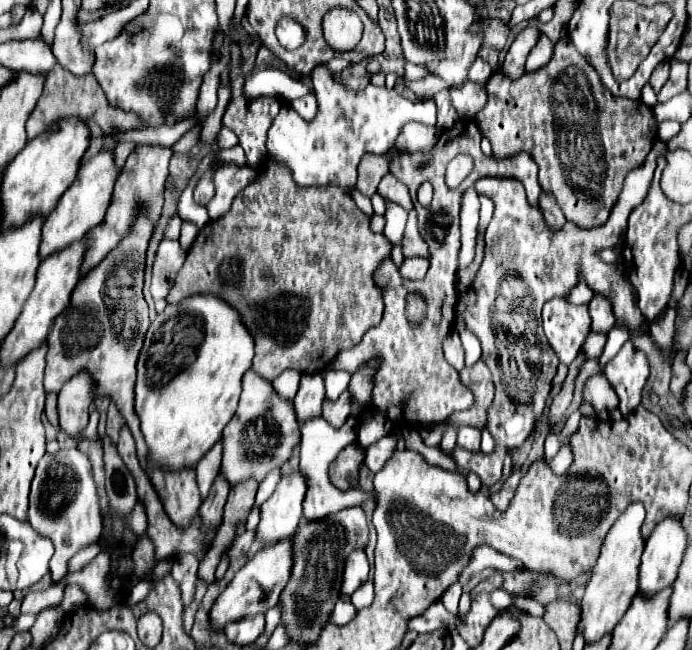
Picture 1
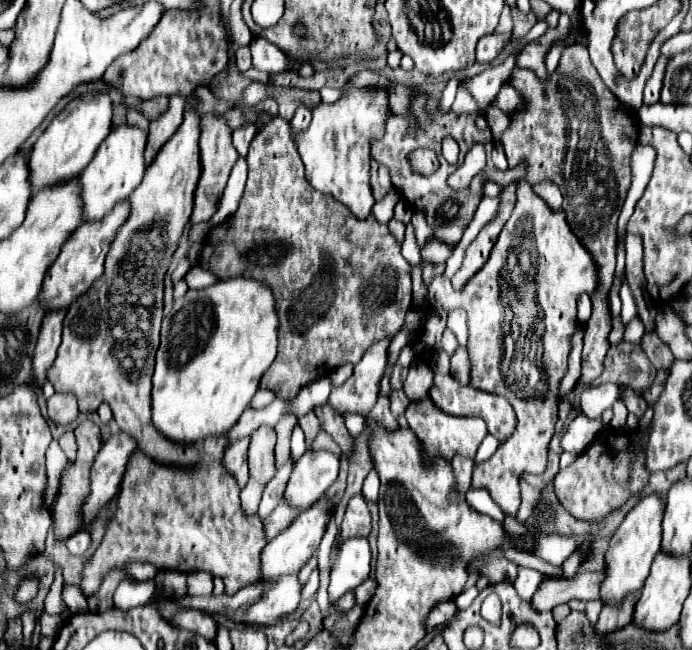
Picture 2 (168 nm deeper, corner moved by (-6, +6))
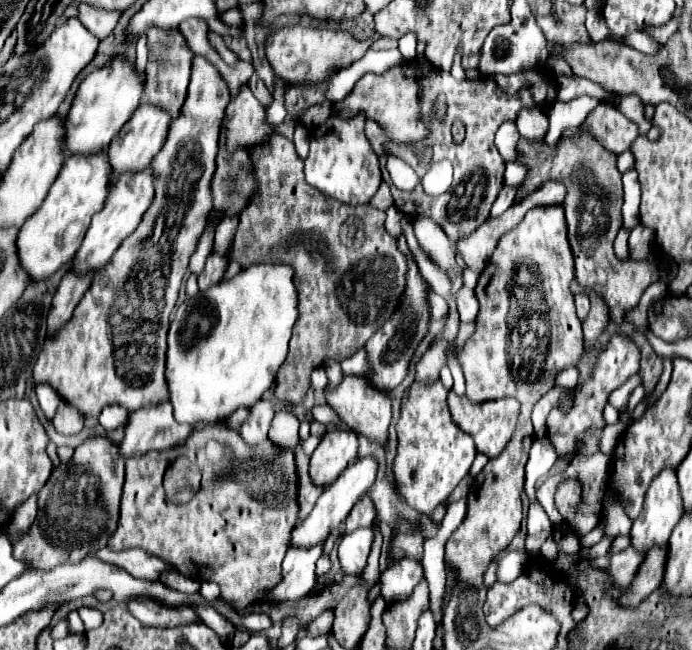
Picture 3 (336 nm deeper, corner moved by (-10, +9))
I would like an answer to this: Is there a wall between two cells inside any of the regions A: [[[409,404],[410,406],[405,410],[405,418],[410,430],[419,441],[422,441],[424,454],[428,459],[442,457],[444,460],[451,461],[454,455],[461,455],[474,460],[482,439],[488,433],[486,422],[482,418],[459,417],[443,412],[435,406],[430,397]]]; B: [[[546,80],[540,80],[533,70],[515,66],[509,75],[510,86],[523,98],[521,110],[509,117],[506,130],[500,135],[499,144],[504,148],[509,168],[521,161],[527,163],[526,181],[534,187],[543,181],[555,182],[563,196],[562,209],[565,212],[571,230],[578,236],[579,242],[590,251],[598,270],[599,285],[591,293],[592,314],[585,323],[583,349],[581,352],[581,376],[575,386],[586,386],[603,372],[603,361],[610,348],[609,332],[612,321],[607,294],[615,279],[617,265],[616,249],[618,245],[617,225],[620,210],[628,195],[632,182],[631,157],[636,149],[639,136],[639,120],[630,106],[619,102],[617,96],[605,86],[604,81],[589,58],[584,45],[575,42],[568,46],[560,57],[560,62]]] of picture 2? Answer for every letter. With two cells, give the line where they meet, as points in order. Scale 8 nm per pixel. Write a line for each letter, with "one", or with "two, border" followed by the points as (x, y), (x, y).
A: one
B: one

